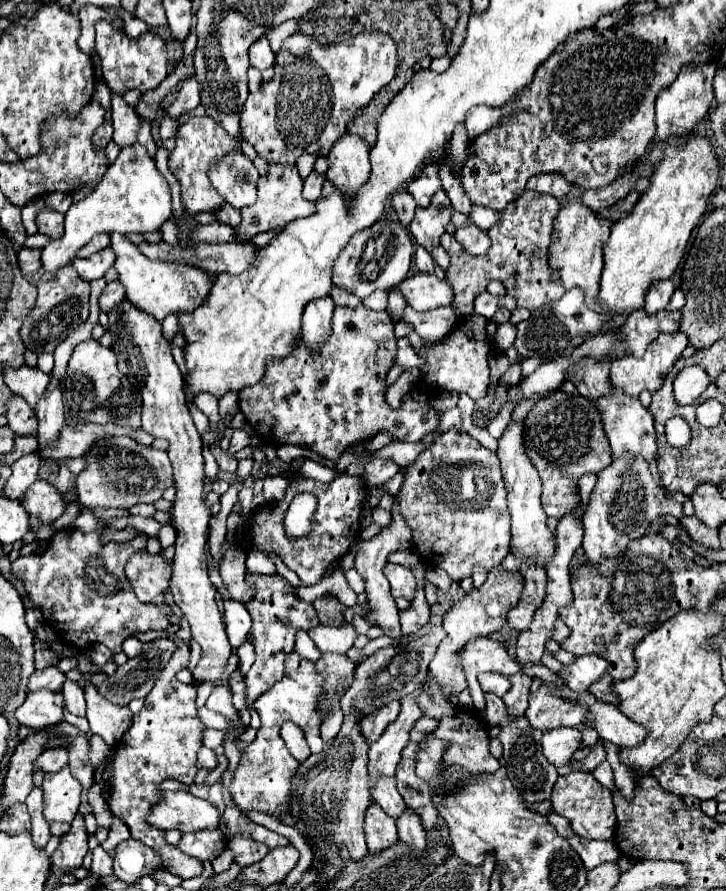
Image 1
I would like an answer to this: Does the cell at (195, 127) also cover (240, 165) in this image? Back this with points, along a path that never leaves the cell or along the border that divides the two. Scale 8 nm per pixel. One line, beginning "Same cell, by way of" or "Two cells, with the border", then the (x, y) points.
Two cells, with the border (225, 201), (212, 186), (208, 178), (208, 170), (215, 161), (224, 158), (228, 152), (240, 149)

